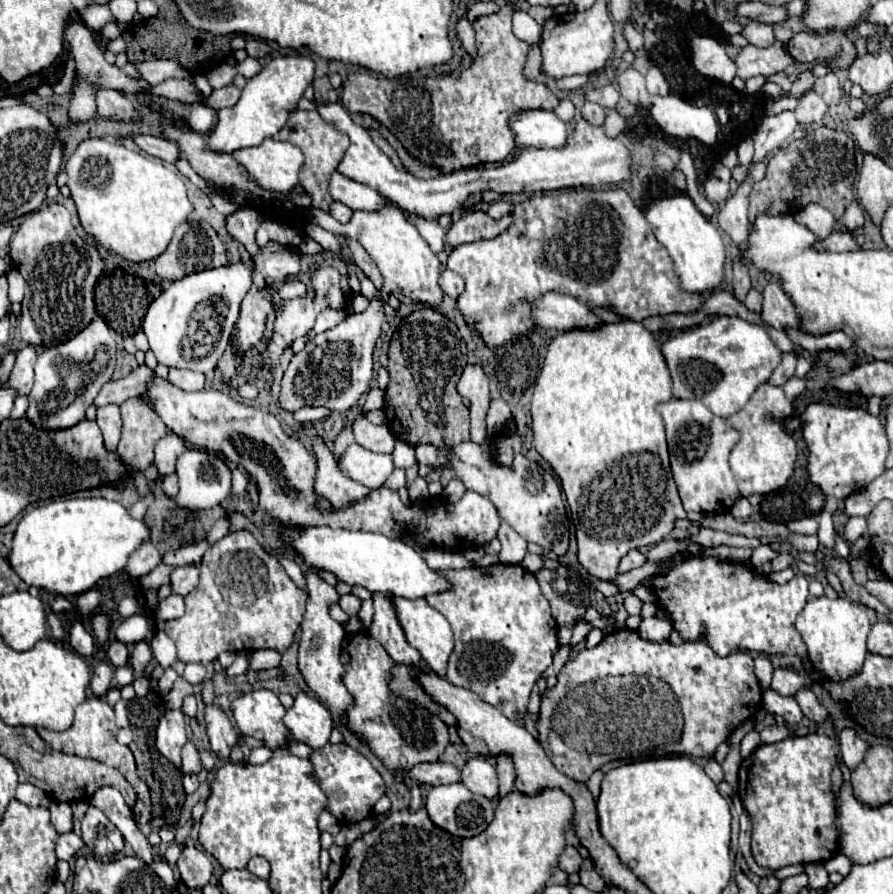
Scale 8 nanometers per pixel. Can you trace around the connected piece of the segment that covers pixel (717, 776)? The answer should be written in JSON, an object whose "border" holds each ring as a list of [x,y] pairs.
{"border":[[[711,757],[709,759],[709,763],[707,763],[707,767],[705,767],[705,771],[707,771],[707,775],[719,785],[721,781],[723,781],[723,771],[721,771],[721,765]]]}

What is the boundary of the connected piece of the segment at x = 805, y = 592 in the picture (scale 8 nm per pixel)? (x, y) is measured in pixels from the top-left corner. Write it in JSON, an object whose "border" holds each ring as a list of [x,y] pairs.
{"border":[[[681,557],[681,563],[673,569],[661,569],[653,575],[653,591],[657,595],[657,601],[661,607],[665,607],[665,611],[669,611],[671,619],[673,619],[673,627],[679,631],[679,635],[685,639],[685,641],[699,641],[699,639],[705,639],[707,645],[711,645],[711,649],[715,649],[715,655],[719,657],[727,657],[731,653],[731,649],[747,649],[747,651],[761,651],[761,653],[779,653],[779,655],[799,655],[801,659],[807,655],[805,651],[805,643],[801,641],[801,635],[799,631],[795,629],[795,617],[799,615],[799,611],[805,607],[807,603],[807,597],[809,597],[809,583],[807,583],[807,577],[797,573],[789,583],[785,585],[777,585],[773,581],[767,581],[765,577],[757,575],[751,567],[747,565],[741,565],[741,563],[731,563],[731,561],[721,561],[721,559],[713,559],[713,557],[707,557],[707,559],[699,559],[699,557],[693,557],[693,559],[683,559]]]}

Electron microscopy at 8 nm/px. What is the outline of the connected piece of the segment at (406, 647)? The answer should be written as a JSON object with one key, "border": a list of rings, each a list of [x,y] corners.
{"border":[[[373,593],[373,603],[375,603],[375,617],[369,627],[369,635],[375,637],[383,649],[391,655],[395,663],[401,665],[419,665],[421,655],[417,649],[413,649],[403,635],[403,629],[397,621],[391,595],[383,593]]]}

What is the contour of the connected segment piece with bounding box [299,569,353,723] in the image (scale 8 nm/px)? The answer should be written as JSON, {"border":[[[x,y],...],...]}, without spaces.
{"border":[[[307,569],[303,573],[305,583],[307,583],[307,611],[301,621],[301,641],[299,641],[299,669],[307,681],[307,685],[331,707],[331,713],[339,717],[341,723],[343,711],[353,703],[351,695],[347,693],[345,685],[341,683],[341,673],[343,667],[339,663],[339,653],[341,653],[341,643],[345,639],[345,629],[331,617],[329,609],[339,603],[339,591],[335,585],[329,585],[319,577],[317,569]]]}

